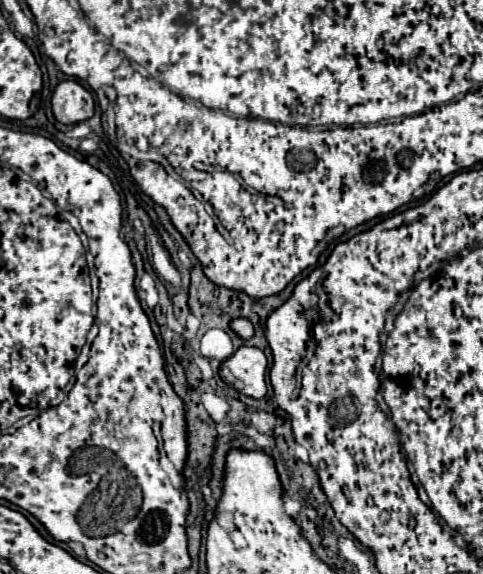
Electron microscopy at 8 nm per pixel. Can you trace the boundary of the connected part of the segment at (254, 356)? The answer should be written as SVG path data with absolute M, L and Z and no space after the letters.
M240 346L228 360L224 360L224 366L230 368L230 372L242 380L244 390L242 394L252 398L264 398L266 396L266 356L260 348L254 346Z

